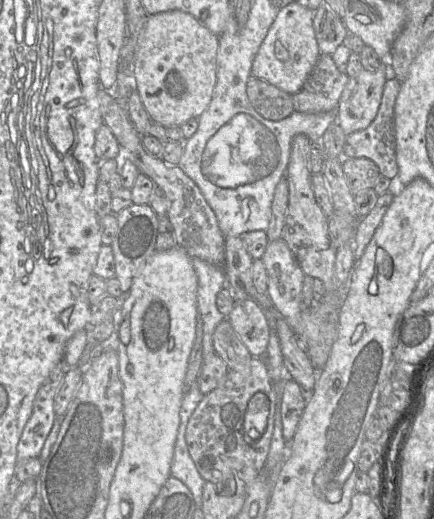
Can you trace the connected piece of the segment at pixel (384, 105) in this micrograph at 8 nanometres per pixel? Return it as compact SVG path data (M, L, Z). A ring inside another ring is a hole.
M397 78L385 82L375 119L367 128L347 135L343 149L344 158L368 158L377 165L380 174L389 179L394 178L398 174L395 151L394 106L400 87L401 82Z

